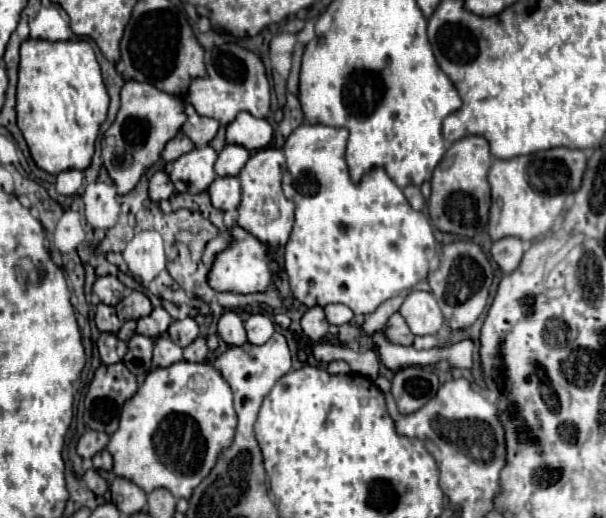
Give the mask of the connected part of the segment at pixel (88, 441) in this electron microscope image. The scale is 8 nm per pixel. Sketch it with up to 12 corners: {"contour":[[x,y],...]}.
{"contour":[[85,430],[77,454],[89,460],[103,450],[109,434]]}

